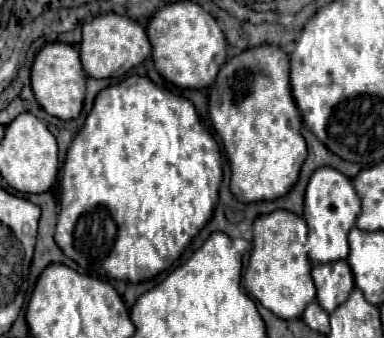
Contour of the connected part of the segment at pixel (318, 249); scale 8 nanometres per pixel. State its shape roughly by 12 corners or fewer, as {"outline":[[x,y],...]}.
{"outline":[[318,167],[306,187],[308,257],[348,255],[360,197],[334,167]]}

